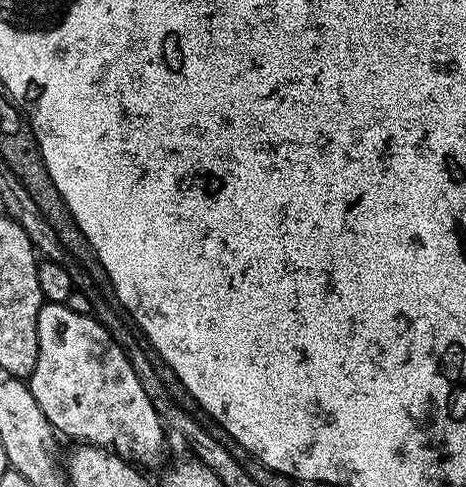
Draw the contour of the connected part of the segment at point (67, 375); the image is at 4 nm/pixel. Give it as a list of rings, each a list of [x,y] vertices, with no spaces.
[[[65,303],[43,304],[38,316],[38,342],[40,351],[28,384],[40,411],[44,411],[54,430],[61,436],[63,433],[71,437],[71,442],[101,446],[142,467],[161,463],[167,433],[164,422],[156,407],[152,407],[144,387],[140,387],[140,379],[136,371],[132,371],[132,363],[126,358],[125,351],[98,322],[97,316],[72,311]]]

